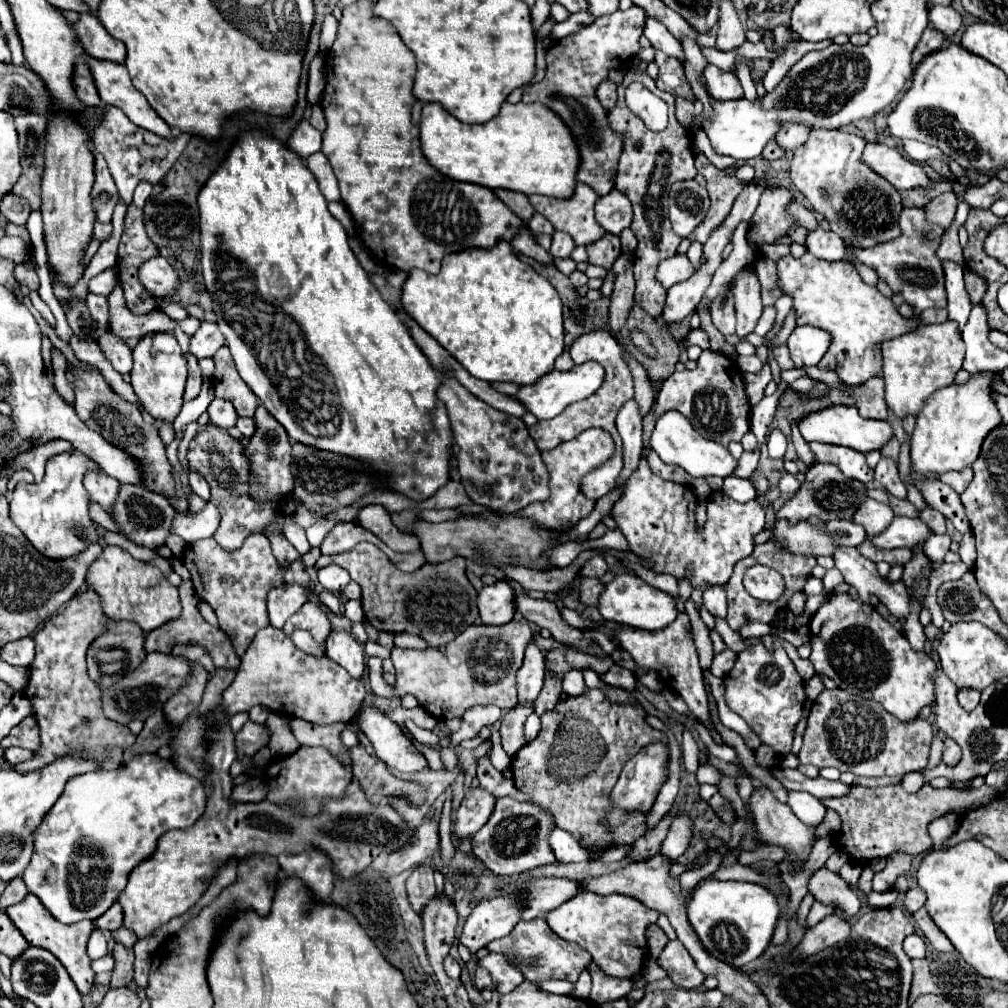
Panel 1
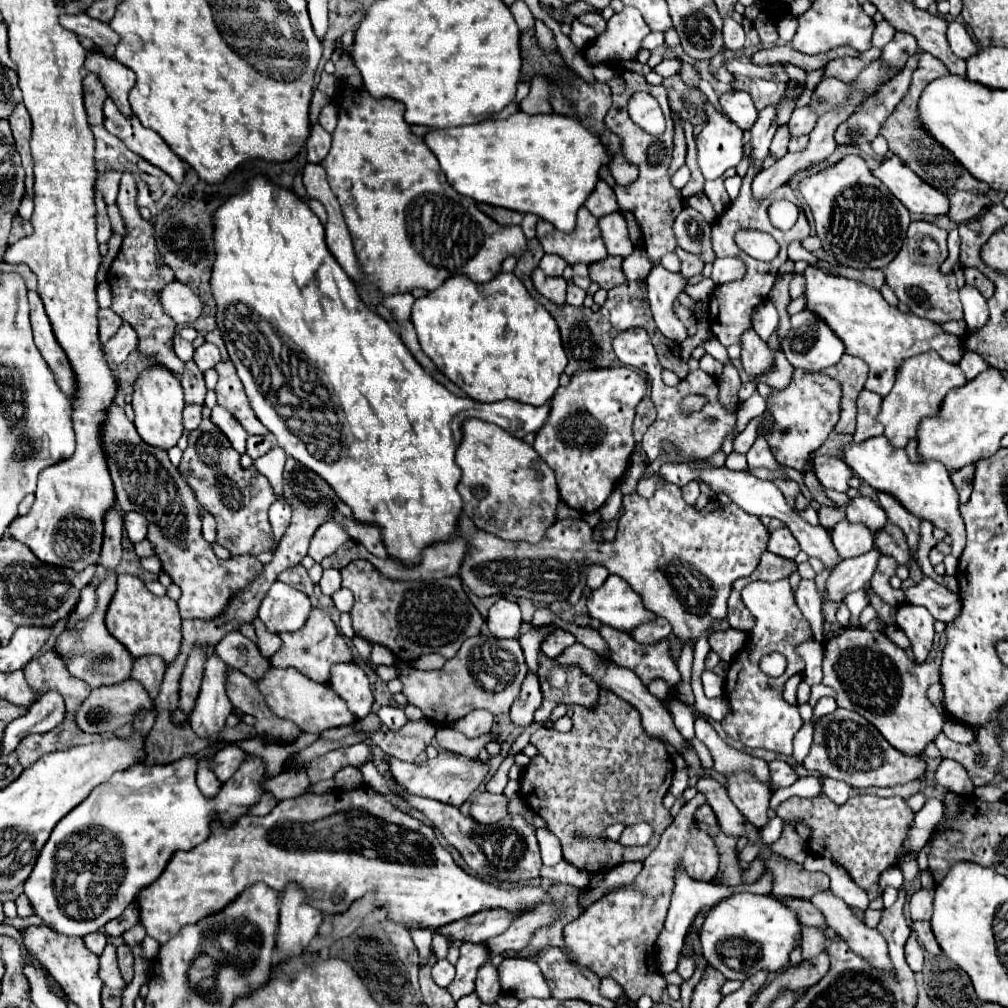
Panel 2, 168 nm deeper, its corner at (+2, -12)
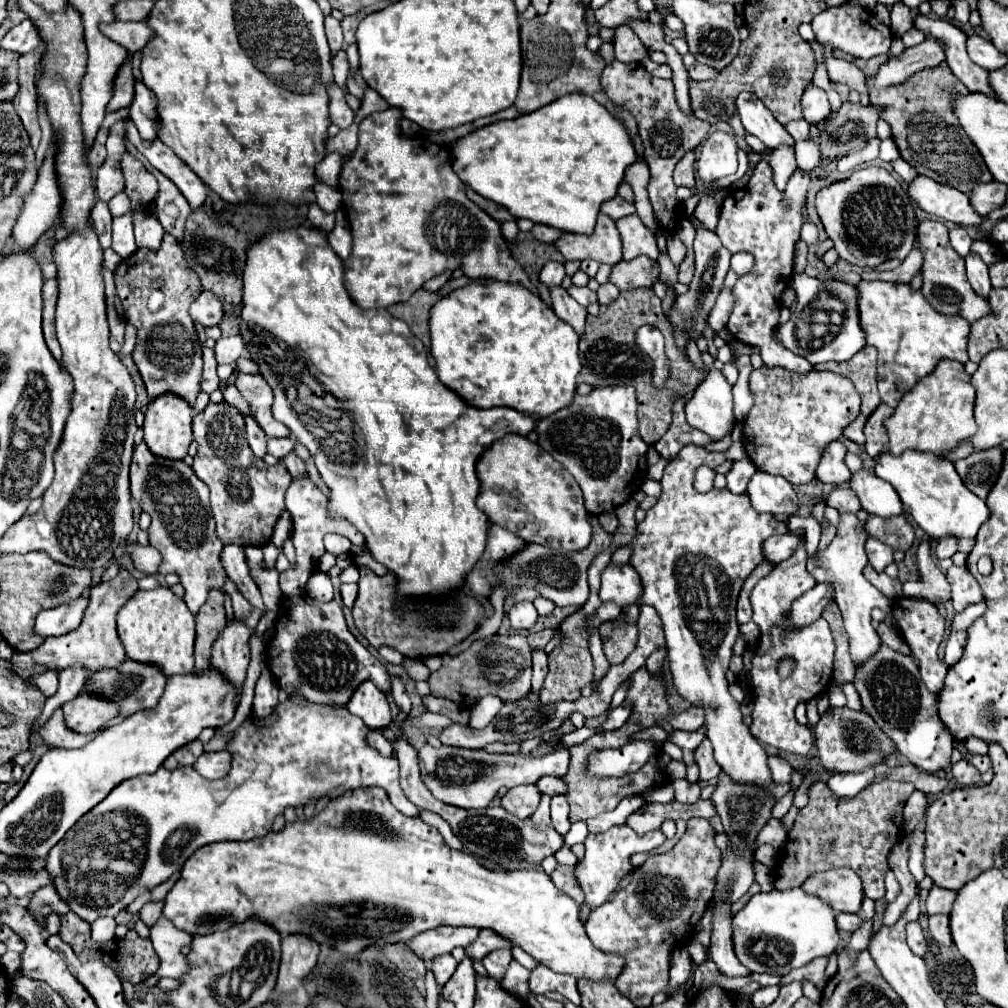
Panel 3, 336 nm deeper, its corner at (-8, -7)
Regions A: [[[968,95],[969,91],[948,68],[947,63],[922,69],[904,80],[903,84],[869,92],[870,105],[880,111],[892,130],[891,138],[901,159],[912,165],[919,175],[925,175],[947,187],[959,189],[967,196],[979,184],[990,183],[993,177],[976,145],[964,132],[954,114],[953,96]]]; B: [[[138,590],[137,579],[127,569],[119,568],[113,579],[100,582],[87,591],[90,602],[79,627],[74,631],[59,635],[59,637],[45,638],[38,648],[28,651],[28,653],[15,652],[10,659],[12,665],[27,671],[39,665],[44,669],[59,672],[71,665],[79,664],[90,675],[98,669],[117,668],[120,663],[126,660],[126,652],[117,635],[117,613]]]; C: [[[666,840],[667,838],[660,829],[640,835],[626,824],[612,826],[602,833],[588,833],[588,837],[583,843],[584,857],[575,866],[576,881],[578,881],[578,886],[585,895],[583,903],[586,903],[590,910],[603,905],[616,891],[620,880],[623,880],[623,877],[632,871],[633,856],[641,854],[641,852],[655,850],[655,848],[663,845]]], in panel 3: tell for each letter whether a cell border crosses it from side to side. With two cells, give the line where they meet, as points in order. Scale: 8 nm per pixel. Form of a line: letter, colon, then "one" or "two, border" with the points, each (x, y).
A: one
B: one
C: one

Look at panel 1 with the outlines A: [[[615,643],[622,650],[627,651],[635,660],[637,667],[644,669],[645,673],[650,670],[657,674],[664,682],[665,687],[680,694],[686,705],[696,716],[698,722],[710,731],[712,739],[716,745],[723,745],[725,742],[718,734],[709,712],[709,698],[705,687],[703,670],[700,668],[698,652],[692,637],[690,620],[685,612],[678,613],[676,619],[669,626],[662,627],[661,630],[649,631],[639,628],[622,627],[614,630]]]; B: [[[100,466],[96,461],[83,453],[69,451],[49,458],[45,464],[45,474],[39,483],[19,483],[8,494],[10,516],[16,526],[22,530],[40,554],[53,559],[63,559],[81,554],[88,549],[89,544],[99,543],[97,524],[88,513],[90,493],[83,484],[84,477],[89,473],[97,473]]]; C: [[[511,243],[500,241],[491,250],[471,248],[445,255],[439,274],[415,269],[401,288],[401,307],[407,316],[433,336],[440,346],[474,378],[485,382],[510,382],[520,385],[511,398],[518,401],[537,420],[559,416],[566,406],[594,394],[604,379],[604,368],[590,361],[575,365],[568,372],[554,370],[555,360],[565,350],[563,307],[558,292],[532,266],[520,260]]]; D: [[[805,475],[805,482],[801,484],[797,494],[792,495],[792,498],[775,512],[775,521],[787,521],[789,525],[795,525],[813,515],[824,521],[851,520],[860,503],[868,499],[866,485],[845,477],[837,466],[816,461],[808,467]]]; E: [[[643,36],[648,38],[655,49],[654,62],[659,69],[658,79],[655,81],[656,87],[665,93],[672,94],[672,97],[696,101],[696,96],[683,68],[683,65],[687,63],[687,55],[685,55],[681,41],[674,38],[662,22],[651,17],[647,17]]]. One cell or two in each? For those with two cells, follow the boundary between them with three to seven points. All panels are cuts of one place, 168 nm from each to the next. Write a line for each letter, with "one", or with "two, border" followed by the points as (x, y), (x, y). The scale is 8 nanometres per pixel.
A: one
B: one
C: two, border (553, 369), (534, 384), (520, 386)
D: one
E: two, border (655, 50), (659, 49), (683, 64)

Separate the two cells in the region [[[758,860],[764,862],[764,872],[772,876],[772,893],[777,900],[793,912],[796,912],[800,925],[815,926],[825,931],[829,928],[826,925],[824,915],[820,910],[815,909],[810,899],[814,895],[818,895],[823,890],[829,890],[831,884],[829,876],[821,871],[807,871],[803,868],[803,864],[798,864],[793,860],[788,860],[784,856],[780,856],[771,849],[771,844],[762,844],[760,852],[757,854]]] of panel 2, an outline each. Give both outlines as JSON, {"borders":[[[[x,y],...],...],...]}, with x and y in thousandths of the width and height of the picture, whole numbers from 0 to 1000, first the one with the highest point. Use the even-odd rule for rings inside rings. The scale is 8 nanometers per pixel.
{"borders":[[[[756,837],[751,847],[758,855],[758,865],[766,869],[766,886],[774,891],[804,893],[816,883],[822,883],[822,869],[814,864],[801,864],[797,857],[782,853],[765,842],[765,837]]],[[[771,890],[771,893],[776,894],[778,899],[787,903],[787,905],[790,905],[794,918],[809,919],[815,921],[818,924],[822,921],[822,919],[819,918],[817,908],[813,905],[813,903],[809,902],[809,899],[806,898],[804,893],[785,890]]]]}

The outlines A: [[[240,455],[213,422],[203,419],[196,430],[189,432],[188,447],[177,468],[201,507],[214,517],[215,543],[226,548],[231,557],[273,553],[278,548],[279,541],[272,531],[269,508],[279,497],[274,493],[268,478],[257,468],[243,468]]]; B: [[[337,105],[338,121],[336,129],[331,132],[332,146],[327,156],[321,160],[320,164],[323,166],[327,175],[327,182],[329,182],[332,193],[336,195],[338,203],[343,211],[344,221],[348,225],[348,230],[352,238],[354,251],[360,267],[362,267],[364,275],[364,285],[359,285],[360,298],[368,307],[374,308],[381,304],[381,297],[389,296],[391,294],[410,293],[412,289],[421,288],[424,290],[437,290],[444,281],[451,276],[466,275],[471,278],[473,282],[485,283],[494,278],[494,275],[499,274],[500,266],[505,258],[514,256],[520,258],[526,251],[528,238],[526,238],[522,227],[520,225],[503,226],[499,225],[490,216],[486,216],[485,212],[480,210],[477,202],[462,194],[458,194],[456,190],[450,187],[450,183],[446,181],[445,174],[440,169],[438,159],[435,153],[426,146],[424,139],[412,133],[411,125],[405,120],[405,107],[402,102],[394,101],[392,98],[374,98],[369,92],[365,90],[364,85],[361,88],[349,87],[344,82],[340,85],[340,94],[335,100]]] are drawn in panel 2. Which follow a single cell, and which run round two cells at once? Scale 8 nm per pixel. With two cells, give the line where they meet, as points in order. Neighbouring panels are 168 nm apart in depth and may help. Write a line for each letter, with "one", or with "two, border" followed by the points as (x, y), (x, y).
A: one
B: one

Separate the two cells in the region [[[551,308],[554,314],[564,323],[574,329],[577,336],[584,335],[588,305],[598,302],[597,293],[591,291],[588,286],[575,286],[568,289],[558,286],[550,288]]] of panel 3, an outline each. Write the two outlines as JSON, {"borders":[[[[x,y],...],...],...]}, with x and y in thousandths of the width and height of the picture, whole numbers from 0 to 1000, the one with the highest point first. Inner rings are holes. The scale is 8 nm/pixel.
{"borders":[[[[568,282],[562,287],[562,290],[563,290],[563,293],[579,306],[583,305],[585,302],[593,300],[592,291],[586,289],[583,284],[570,284]]],[[[554,284],[546,286],[546,289],[547,306],[550,312],[556,317],[560,318],[560,320],[565,322],[572,333],[579,332],[582,313],[584,313],[581,306],[567,297],[560,285]]]]}

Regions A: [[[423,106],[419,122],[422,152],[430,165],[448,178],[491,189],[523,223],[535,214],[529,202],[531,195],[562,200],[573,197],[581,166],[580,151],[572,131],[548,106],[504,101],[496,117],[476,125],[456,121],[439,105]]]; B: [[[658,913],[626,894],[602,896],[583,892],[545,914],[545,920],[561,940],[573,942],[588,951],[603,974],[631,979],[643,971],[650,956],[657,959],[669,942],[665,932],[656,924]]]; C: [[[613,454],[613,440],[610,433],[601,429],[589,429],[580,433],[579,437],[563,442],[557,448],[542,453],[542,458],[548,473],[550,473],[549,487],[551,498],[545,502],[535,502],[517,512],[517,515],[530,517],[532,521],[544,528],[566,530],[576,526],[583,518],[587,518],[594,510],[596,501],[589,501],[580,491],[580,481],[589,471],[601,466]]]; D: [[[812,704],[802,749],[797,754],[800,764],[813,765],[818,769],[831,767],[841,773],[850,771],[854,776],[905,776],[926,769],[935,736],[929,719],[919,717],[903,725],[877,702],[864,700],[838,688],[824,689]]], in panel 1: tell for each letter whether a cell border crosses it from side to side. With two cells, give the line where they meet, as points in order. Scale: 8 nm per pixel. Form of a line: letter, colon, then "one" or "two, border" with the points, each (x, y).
A: two, border (493, 191), (496, 188), (503, 188), (519, 191), (529, 196)
B: two, border (655, 924), (651, 924), (645, 931), (646, 948), (649, 956)
C: one
D: one

